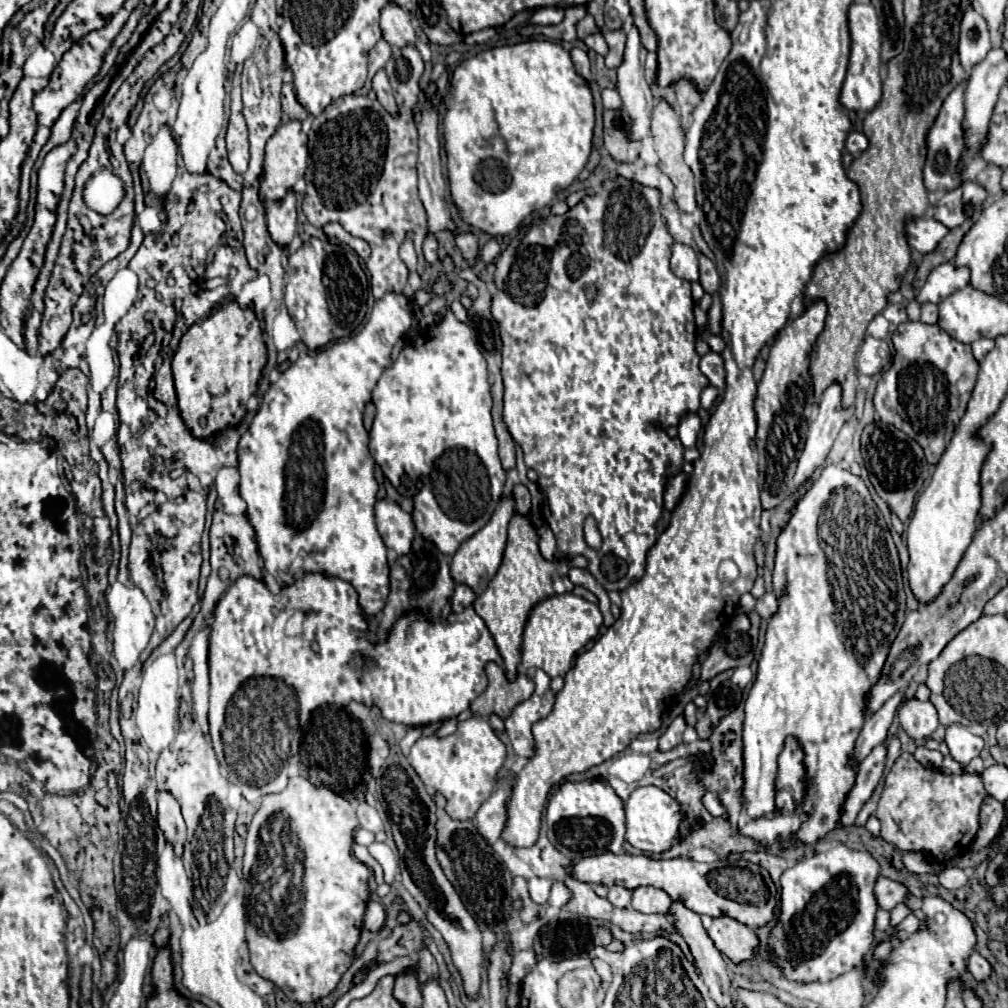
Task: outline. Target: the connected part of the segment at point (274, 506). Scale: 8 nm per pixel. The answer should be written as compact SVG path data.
M385 294L373 306L369 322L357 336L339 340L331 344L331 348L327 346L315 354L299 356L299 360L269 386L259 412L237 446L241 476L239 494L247 502L247 520L255 530L257 550L265 560L267 572L273 572L275 568L287 568L297 552L305 550L309 554L309 570L319 570L329 578L341 578L357 590L359 606L369 624L377 622L377 616L387 602L389 564L387 548L375 526L375 460L367 448L369 434L363 428L363 410L371 400L371 390L377 384L381 372L391 364L393 344L407 332L411 320L411 300L397 294Z

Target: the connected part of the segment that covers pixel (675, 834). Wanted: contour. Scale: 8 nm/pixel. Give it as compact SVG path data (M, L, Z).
M655 786L635 788L625 802L625 814L627 814L625 840L643 852L661 854L679 840L681 808L677 806L677 802L673 802L669 794L665 794L663 790L657 790Z

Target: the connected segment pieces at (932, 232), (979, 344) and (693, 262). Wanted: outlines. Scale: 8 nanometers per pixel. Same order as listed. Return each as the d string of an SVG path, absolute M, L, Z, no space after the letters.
M935 218L909 220L907 222L907 230L905 230L909 246L915 248L921 254L933 252L947 232L949 230L945 226L941 226L941 222L937 222Z
M987 338L985 340L977 340L971 346L973 346L973 356L981 362L981 358L985 358L985 354L993 348L993 340L987 340Z
M675 242L671 246L671 270L689 282L697 280L697 254L691 246Z

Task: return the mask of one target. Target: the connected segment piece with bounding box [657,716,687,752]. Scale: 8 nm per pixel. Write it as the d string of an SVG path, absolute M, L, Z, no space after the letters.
M683 716L675 718L675 720L671 722L671 726L665 730L665 734L659 738L659 748L657 748L657 750L667 752L667 750L679 746L681 740L683 740L683 730L685 730L685 728L687 728L687 726L685 726Z

